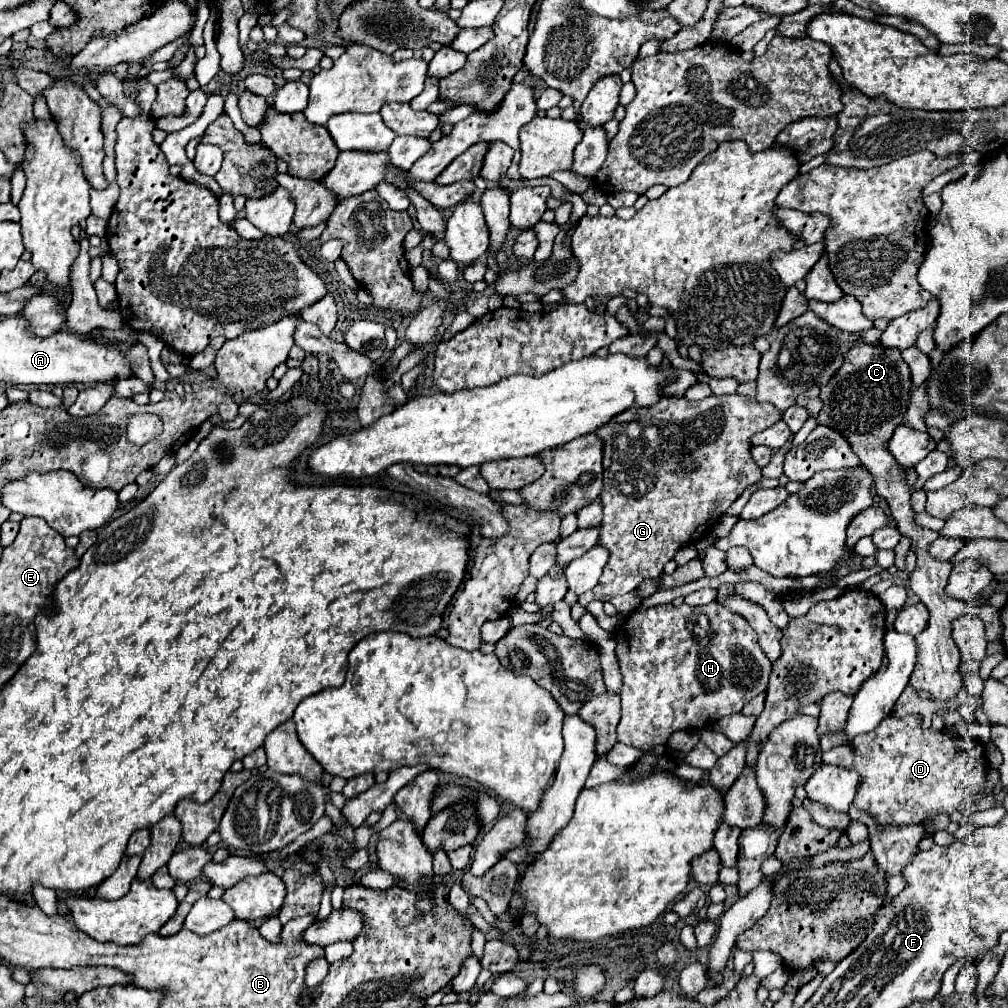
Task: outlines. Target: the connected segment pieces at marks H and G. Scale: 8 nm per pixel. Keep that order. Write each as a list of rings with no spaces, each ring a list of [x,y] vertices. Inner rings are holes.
[[[720,602],[706,606],[660,604],[646,610],[636,610],[626,618],[622,636],[626,640],[626,650],[624,640],[616,640],[618,666],[624,676],[618,740],[634,748],[650,750],[658,744],[666,744],[672,732],[678,730],[710,728],[720,718],[740,712],[750,698],[762,694],[768,686],[772,662],[760,650],[756,632],[740,614]]]
[[[732,394],[732,396],[708,396],[706,400],[700,400],[700,402],[690,402],[690,400],[686,400],[686,398],[676,398],[676,396],[664,396],[664,398],[660,398],[660,402],[658,402],[656,406],[640,408],[640,410],[632,408],[632,410],[628,410],[628,412],[618,414],[616,418],[612,418],[610,424],[598,428],[596,434],[598,434],[598,436],[602,438],[602,442],[604,442],[604,490],[602,490],[602,494],[600,494],[602,506],[604,506],[604,520],[602,520],[602,534],[600,534],[600,542],[598,542],[598,544],[602,544],[602,546],[606,546],[606,548],[610,550],[610,560],[608,560],[608,564],[606,564],[602,576],[600,576],[600,584],[592,590],[592,598],[594,598],[594,600],[600,600],[600,602],[608,602],[608,600],[614,598],[614,596],[622,596],[622,594],[632,592],[634,588],[640,586],[642,580],[646,580],[646,578],[658,578],[658,576],[662,574],[664,564],[666,564],[668,560],[674,558],[676,550],[684,548],[686,544],[692,544],[692,542],[702,540],[702,538],[714,528],[714,524],[718,522],[718,518],[730,508],[730,504],[732,504],[748,486],[752,486],[754,482],[758,482],[758,480],[762,478],[762,474],[760,474],[762,470],[754,464],[754,460],[752,460],[752,456],[750,456],[750,436],[756,434],[756,432],[760,432],[760,430],[766,430],[768,426],[776,424],[778,420],[782,420],[782,410],[774,408],[774,406],[768,404],[768,402],[762,402],[762,404],[760,404],[756,398],[748,398],[748,396],[738,396],[738,394]],[[628,422],[650,424],[650,426],[656,426],[656,428],[660,430],[662,444],[660,444],[660,448],[654,452],[654,458],[652,458],[652,460],[648,460],[648,462],[638,462],[638,460],[632,460],[630,456],[626,458],[626,454],[622,456],[622,450],[618,450],[618,430],[620,430],[622,424],[628,424]]]

